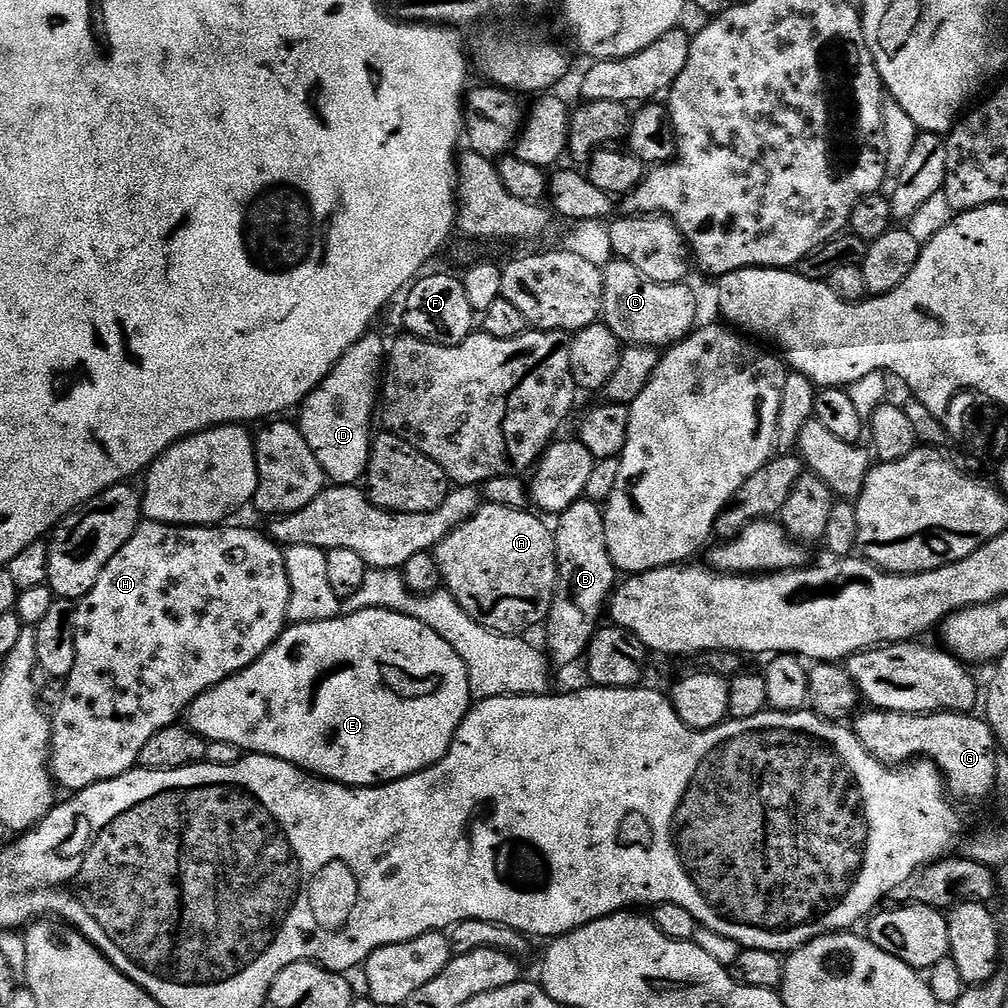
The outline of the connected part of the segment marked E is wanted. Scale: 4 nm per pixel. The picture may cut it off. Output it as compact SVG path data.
M371 608L370 610L362 610L361 612L349 612L341 614L328 621L310 621L307 624L293 623L291 626L285 627L284 632L271 644L266 650L266 654L262 654L253 664L246 666L238 674L234 674L230 678L226 678L218 686L214 686L210 690L206 690L189 706L186 713L187 727L197 732L203 740L209 742L230 742L234 746L240 748L241 753L255 754L258 756L273 756L279 760L285 760L295 766L295 768L303 768L305 772L312 773L313 776L322 780L332 780L335 784L346 784L350 788L374 788L389 780L401 780L407 776L418 774L422 770L432 768L436 765L444 755L450 750L450 746L456 737L458 726L462 726L462 722L466 718L468 709L472 707L474 701L472 699L472 691L470 690L470 682L468 681L468 668L462 662L462 658L458 658L458 654L454 650L454 646L450 646L450 642L446 642L446 638L438 638L438 634L434 634L434 630L430 630L430 626L426 626L422 622L418 622L414 618L410 618L401 612L392 612L388 608Z

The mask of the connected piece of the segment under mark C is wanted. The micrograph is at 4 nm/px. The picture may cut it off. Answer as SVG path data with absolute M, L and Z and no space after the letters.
M609 259L609 264L603 265L604 293L602 294L602 323L607 326L620 339L621 345L631 346L638 344L647 348L667 350L674 344L679 344L687 336L692 335L697 327L696 321L696 296L688 289L687 283L667 284L666 282L654 282L654 278L646 278L638 266L634 266L625 260Z

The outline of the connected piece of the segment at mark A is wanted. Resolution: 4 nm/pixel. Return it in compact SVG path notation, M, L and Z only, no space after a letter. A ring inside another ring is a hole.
M487 502L481 503L480 509L471 516L465 524L460 524L449 534L445 540L434 549L434 555L438 562L438 570L442 577L442 584L447 591L462 606L462 610L466 610L466 614L470 614L482 626L486 626L492 632L500 632L504 636L519 636L528 634L531 628L536 628L547 621L550 614L550 606L556 597L556 582L558 580L558 562L556 561L556 538L551 527L548 528L539 520L541 517L535 511L528 512L524 508L511 508L510 506L498 506Z

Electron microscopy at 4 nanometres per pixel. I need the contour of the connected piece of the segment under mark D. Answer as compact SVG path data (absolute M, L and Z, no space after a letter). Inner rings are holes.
M369 330L367 334L326 374L326 378L299 405L300 433L306 438L318 466L332 484L359 485L365 479L368 459L372 453L372 415L378 412L378 397L382 392L382 377L386 371L386 340Z

